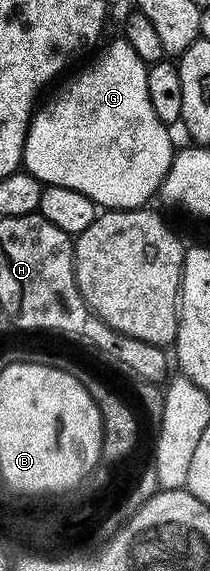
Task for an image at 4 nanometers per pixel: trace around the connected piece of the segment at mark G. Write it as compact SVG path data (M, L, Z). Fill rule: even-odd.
M123 37L106 43L99 48L100 56L85 71L78 72L65 87L58 88L39 104L28 124L22 167L45 185L86 193L97 208L130 211L151 204L152 195L154 199L172 164L174 146L168 136L169 128L154 113L154 105L150 105L150 93L146 89L148 67L142 57L134 53Z

